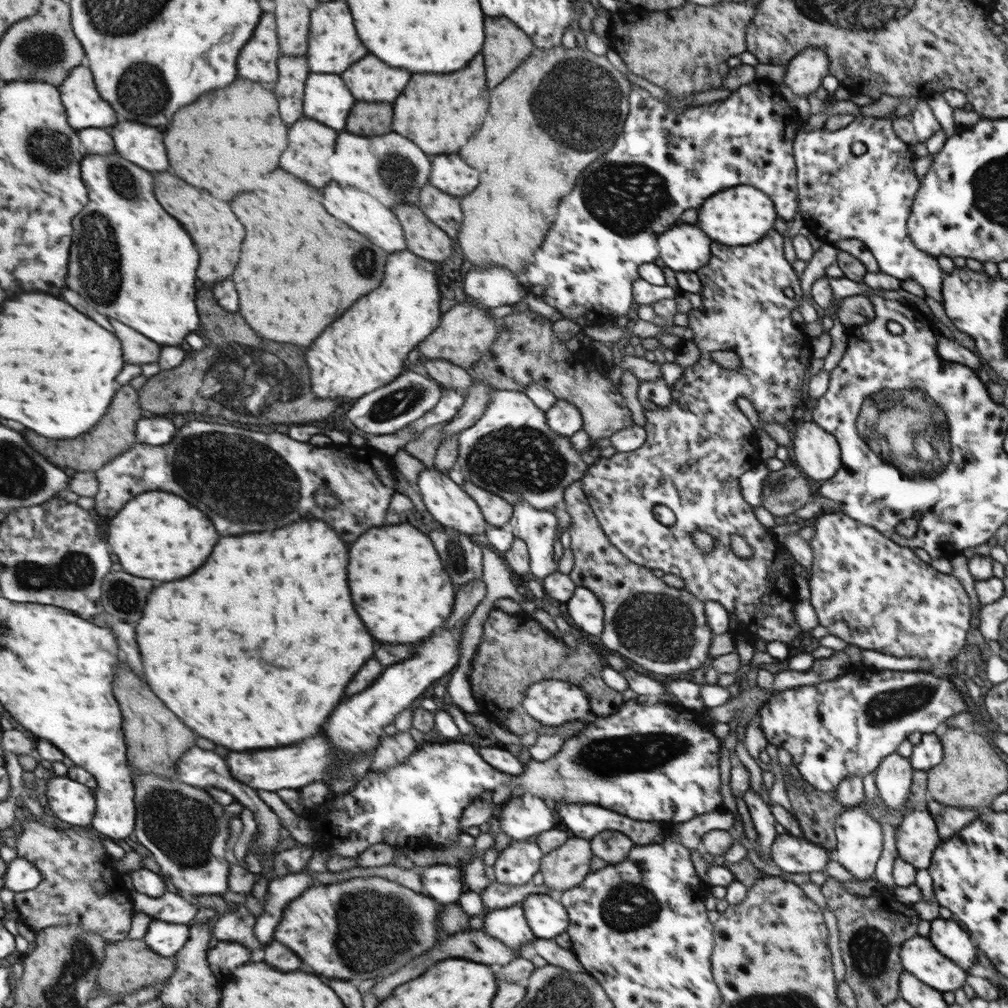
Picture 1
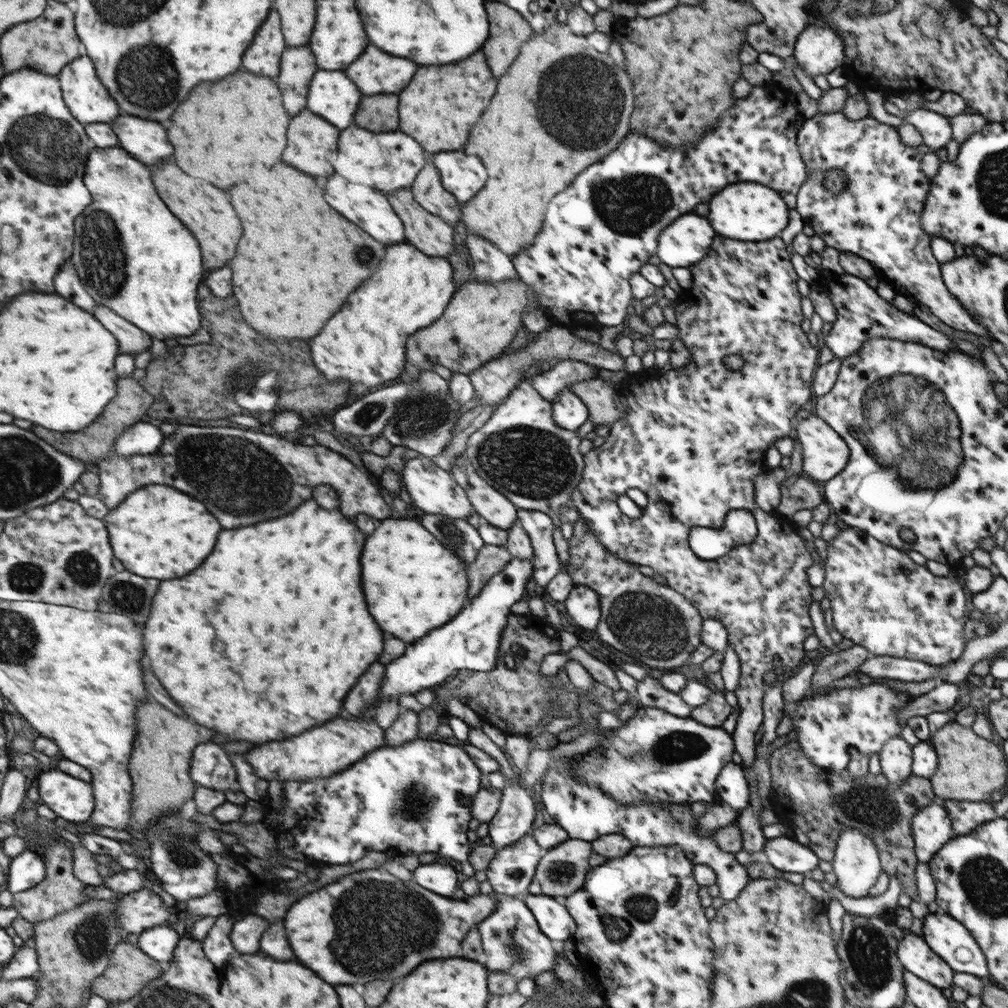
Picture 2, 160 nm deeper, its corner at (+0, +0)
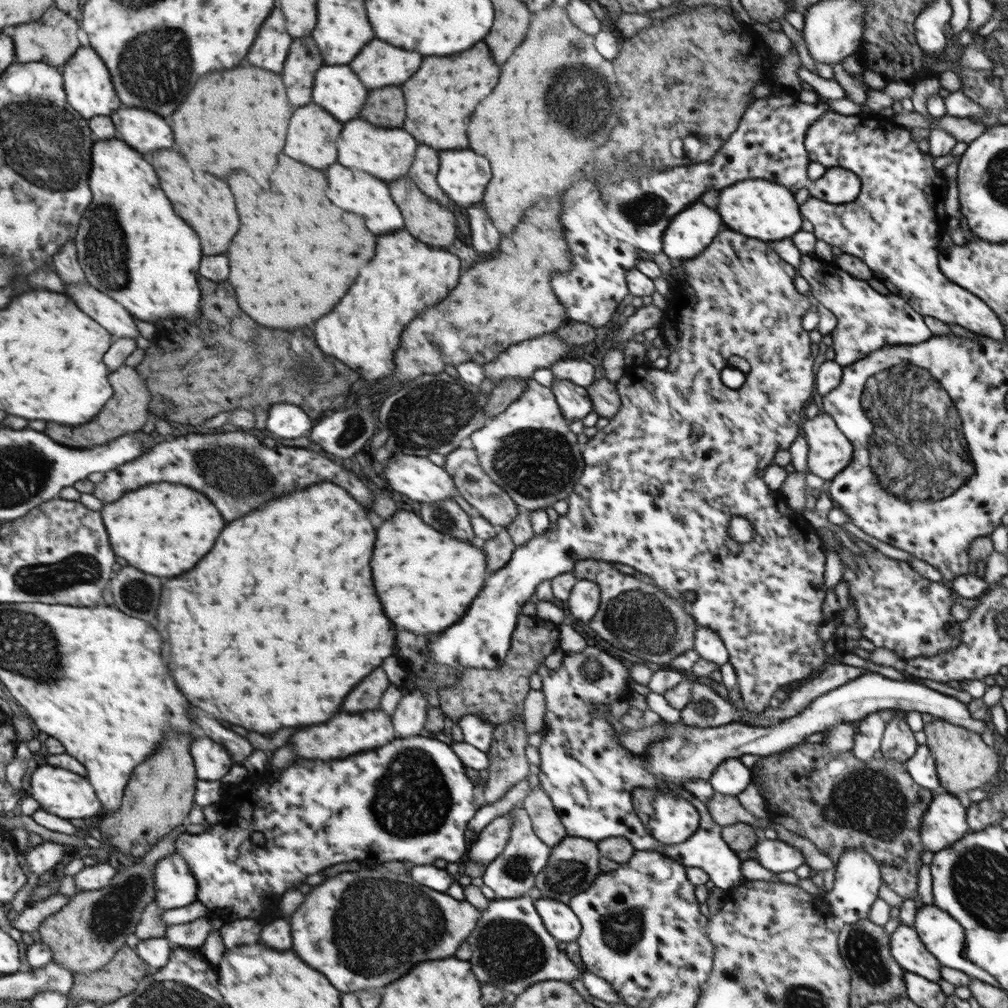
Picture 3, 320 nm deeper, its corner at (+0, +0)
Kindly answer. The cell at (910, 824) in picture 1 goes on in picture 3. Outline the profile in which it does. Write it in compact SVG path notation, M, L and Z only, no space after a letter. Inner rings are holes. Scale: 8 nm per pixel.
M953 793L933 796L920 827L923 848L937 853L969 832L967 809L964 799Z

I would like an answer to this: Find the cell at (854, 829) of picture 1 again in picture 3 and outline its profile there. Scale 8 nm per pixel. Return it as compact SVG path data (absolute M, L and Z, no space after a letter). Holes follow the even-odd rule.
M848 849L839 856L833 871L833 886L824 895L836 919L841 925L855 924L859 920L867 919L869 908L878 897L878 889L884 884L880 876L881 869L877 867L875 860L867 852Z

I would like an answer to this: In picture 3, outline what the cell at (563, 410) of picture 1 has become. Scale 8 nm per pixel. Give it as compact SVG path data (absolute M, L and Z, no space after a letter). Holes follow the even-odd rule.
M553 380L551 390L567 421L581 420L592 412L592 405L585 387L581 388L567 380Z

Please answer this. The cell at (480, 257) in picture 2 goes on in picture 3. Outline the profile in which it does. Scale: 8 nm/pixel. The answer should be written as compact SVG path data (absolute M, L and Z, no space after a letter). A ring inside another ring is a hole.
M475 203L466 209L466 214L469 216L470 245L474 248L474 251L479 256L495 252L497 250L497 242L499 242L499 232L495 230L495 226L489 220L487 212L483 210L483 206Z

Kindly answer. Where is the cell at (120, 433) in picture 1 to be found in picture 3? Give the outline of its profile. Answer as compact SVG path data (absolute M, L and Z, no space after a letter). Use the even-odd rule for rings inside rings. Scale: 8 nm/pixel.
M123 365L111 374L111 384L115 388L115 396L109 400L107 408L103 408L101 416L97 416L93 422L83 424L79 428L77 426L63 426L63 424L49 424L47 434L55 436L55 440L59 440L59 444L63 444L63 446L91 450L91 448L110 444L111 441L118 440L128 433L142 430L148 422L149 402L151 402L151 394L147 390L145 378L135 368Z

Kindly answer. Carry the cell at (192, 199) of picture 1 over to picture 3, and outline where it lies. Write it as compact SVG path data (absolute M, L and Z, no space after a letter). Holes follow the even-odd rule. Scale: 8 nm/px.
M157 150L153 154L151 164L159 168L159 176L163 180L163 188L167 188L167 196L175 204L175 210L187 224L191 224L199 236L203 236L203 252L207 254L223 254L229 250L233 236L239 232L239 212L235 206L233 192L229 184L209 172L195 172L183 154L175 150Z

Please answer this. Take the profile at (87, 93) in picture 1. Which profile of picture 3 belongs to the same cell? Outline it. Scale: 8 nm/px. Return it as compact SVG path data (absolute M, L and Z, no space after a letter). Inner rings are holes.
M91 44L82 46L75 53L74 58L64 66L63 76L71 106L81 112L85 118L111 116L125 106L118 95L118 90L113 86L114 80L110 68Z

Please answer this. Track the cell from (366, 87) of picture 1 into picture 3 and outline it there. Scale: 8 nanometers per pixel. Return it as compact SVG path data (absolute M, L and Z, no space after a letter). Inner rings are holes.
M375 38L367 48L363 48L363 52L359 52L359 60L353 60L351 68L363 76L367 88L381 88L403 84L419 64L421 56L417 52L405 52Z

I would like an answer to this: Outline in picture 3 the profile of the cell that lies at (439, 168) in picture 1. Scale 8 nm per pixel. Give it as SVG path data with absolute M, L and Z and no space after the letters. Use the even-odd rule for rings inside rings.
M443 150L439 163L437 183L455 209L469 208L481 200L489 180L489 164L483 156L471 150Z

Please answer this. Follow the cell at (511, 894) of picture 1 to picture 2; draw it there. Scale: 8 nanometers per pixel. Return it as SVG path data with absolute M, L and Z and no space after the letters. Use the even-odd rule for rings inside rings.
M377 869L354 872L310 894L309 900L304 896L292 906L293 916L287 914L285 926L297 958L307 964L307 968L319 972L319 976L323 976L323 980L329 984L365 984L381 978L397 978L409 974L411 968L425 960L455 956L459 950L459 940L463 940L465 933L476 928L495 910L497 896L497 893L479 893L453 900L452 897L439 896L413 882L397 880L387 871Z

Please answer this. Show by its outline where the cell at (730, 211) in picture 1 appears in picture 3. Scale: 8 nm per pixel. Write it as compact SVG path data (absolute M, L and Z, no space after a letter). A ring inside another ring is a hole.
M745 179L731 184L731 188L719 192L717 208L723 212L723 224L747 238L770 242L789 238L801 230L801 216L791 190L775 181Z

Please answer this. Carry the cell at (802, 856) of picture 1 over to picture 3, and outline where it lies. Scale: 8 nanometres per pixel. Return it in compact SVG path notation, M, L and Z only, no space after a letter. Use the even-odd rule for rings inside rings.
M761 837L754 845L754 851L756 862L773 874L791 872L803 864L801 852L785 842L779 842L778 838L770 840Z

